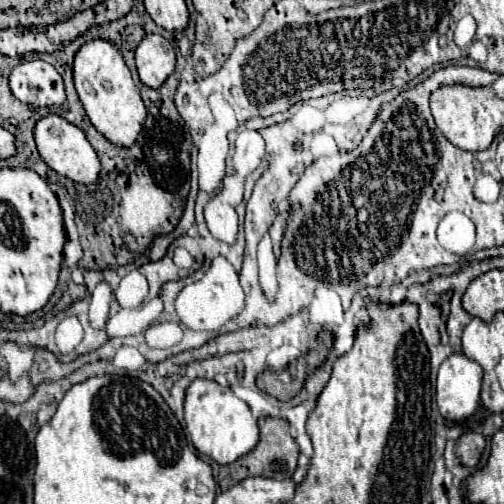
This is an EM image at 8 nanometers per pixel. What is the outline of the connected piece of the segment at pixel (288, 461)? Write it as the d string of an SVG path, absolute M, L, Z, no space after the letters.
M270 417L270 419L260 419L258 427L260 427L260 443L256 445L256 449L232 465L220 467L218 483L222 489L232 487L246 477L270 477L270 479L290 479L292 477L296 469L296 461L298 461L298 445L288 431L288 423L284 419Z

